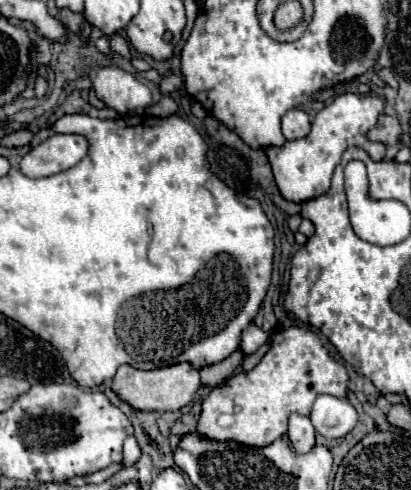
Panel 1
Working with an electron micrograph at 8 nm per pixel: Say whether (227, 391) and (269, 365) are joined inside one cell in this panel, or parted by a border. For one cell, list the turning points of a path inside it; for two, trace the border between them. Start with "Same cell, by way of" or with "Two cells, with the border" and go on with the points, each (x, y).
Same cell, by way of (252, 388)

